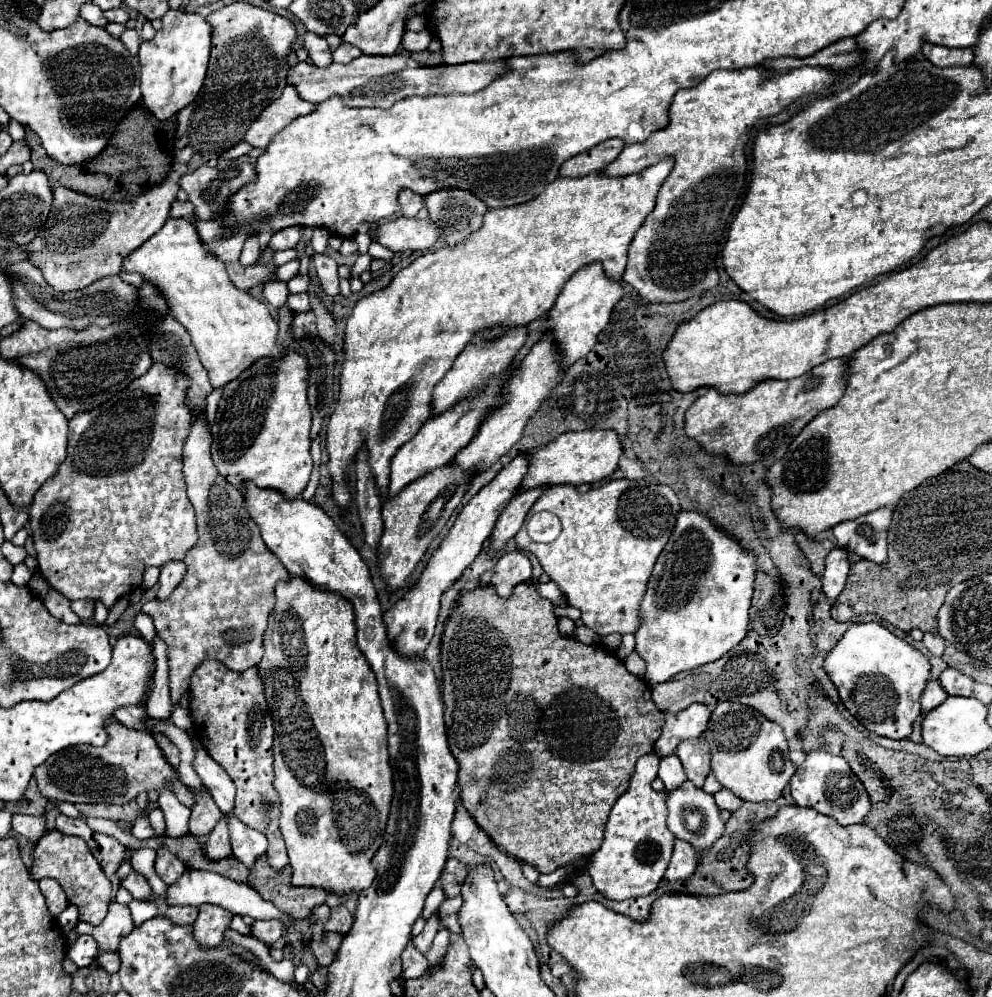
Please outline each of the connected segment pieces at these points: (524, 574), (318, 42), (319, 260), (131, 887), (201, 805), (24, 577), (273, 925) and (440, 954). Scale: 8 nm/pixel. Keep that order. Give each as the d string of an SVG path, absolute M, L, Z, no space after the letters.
M512 551L498 559L490 579L490 587L494 587L500 597L510 597L514 587L526 583L530 577L532 577L530 559L520 551Z
M306 33L304 35L304 49L308 51L308 57L316 67L328 67L332 63L332 51L330 51L324 37L314 35L314 33Z
M314 255L312 261L314 261L314 267L316 267L316 273L318 273L318 279L320 279L320 285L322 285L324 293L332 295L332 297L340 295L336 261L328 255Z
M130 871L130 873L120 881L120 885L122 885L124 889L128 889L134 899L150 899L150 895L152 895L152 887L150 887L150 883L146 881L146 877L140 875L140 873L136 873L136 871Z
M188 787L188 791L194 795L194 807L192 807L192 815L190 815L190 833L208 835L222 817L218 811L218 805L214 803L208 789L194 791Z
M20 563L20 565L16 565L14 567L14 573L12 573L12 583L14 585L28 585L28 581L30 581L30 571L28 571L28 567L24 565L24 563Z
M268 919L268 921L256 921L252 925L252 935L260 939L266 945L272 945L278 937L282 937L282 923L278 919Z
M446 929L438 931L438 935L434 937L434 941L432 941L432 945L425 955L430 966L439 965L444 959L446 947L448 947L448 937L450 937L450 933Z

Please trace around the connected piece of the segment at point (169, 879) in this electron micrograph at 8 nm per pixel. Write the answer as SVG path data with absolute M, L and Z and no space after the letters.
M166 847L158 849L158 855L156 855L156 873L158 873L158 877L166 885L174 883L174 879L178 879L184 873L184 869L186 869L186 865L174 853L170 853Z

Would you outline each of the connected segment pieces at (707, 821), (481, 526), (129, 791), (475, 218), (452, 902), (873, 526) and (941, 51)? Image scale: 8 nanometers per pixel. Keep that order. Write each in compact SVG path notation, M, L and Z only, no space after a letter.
M686 781L682 787L674 789L668 793L668 827L670 831L674 833L676 839L682 839L682 841L688 841L696 855L698 855L698 863L700 863L700 853L710 849L720 837L722 837L722 831L724 831L724 821L720 817L720 809L718 805L714 803L714 797L698 787L694 787L690 781Z
M522 455L514 457L486 487L482 487L462 509L456 523L448 531L448 535L442 539L440 547L434 551L430 561L426 563L420 579L414 583L414 587L384 613L384 621L388 627L388 637L396 651L402 655L422 655L428 647L436 619L440 613L440 597L446 593L464 573L464 569L478 557L478 553L484 547L484 541L490 537L494 523L500 515L500 511L510 503L510 499L518 493L520 481L528 471L528 457L522 459Z
M114 717L106 719L108 741L102 747L74 745L54 753L36 769L38 789L46 799L68 803L130 803L142 791L152 791L174 779L176 769L168 765L152 733L122 727Z
M462 189L432 191L432 193L424 195L424 205L430 213L430 219L440 227L440 237L446 239L446 245L456 245L462 239L466 239L470 233L478 231L482 227L482 217L488 211L484 201L480 201L470 191L462 191Z
M452 897L452 899L444 899L444 903L440 905L438 913L440 913L440 921L446 929L450 929L452 933L460 933L458 927L458 911L462 907L462 897Z
M882 507L878 511L872 511L870 515L862 515L858 519L838 523L832 529L834 537L842 549L882 565L888 559L886 535L892 513L894 511L890 507Z
M924 43L922 53L936 67L966 67L966 65L972 65L972 61L974 61L972 49L950 49L950 47L942 47L942 45Z

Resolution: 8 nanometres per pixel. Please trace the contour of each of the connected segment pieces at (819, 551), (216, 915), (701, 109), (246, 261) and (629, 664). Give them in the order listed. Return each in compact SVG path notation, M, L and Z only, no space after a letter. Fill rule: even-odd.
M800 531L794 535L794 541L796 541L796 545L800 547L800 551L808 557L812 573L814 573L814 575L822 575L822 571L824 571L824 559L826 559L826 555L834 549L832 541L822 541L822 543L818 543L818 541L814 541L814 539L808 539L808 537L806 537L804 533L800 533Z
M205 903L199 907L199 913L194 927L194 939L198 941L200 947L204 949L212 949L218 947L224 939L224 931L230 927L234 913L218 907ZM206 909L208 909L208 919L206 919Z
M760 67L714 71L702 83L698 83L698 87L678 91L668 111L668 117L670 117L668 125L660 131L654 131L642 143L626 145L622 153L618 155L618 159L602 171L602 175L606 177L624 177L628 173L640 173L646 167L666 157L674 159L674 167L658 191L654 211L646 217L646 221L636 231L634 241L628 247L628 265L622 275L622 281L632 285L644 299L654 301L654 303L686 301L718 285L716 255L720 253L720 245L724 245L724 237L728 235L730 223L748 187L748 165L746 165L744 147L750 137L752 125L758 119L780 113L786 105L800 99L802 95L808 95L812 91L820 93L824 89L830 89L840 79L838 73L822 69L822 67L802 67L798 71L772 75L770 79L764 79L766 75L768 73Z
M252 235L252 237L248 237L248 241L246 241L246 245L244 245L244 251L242 251L242 255L240 255L240 263L242 263L242 265L252 265L254 261L258 261L258 257L260 257L258 239L254 239L254 235Z
M636 651L624 661L624 665L626 665L626 669L628 669L632 675L636 675L636 677L644 677L644 673L646 673L644 661L642 661L642 657L636 655Z

